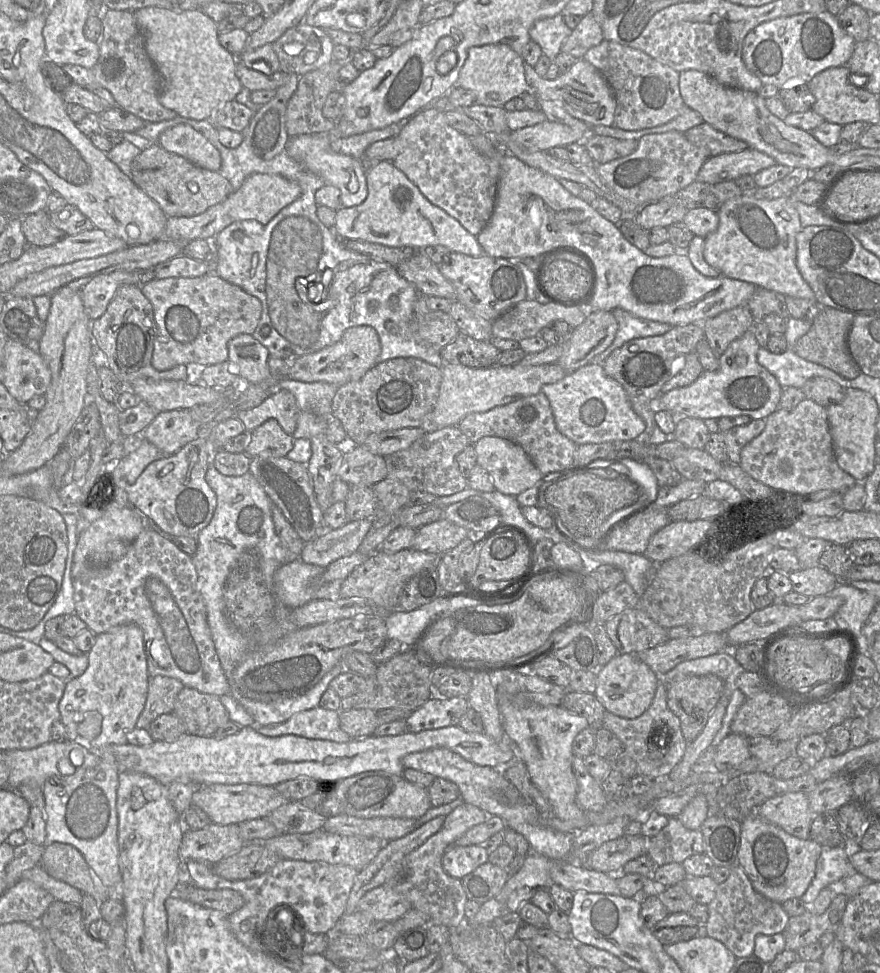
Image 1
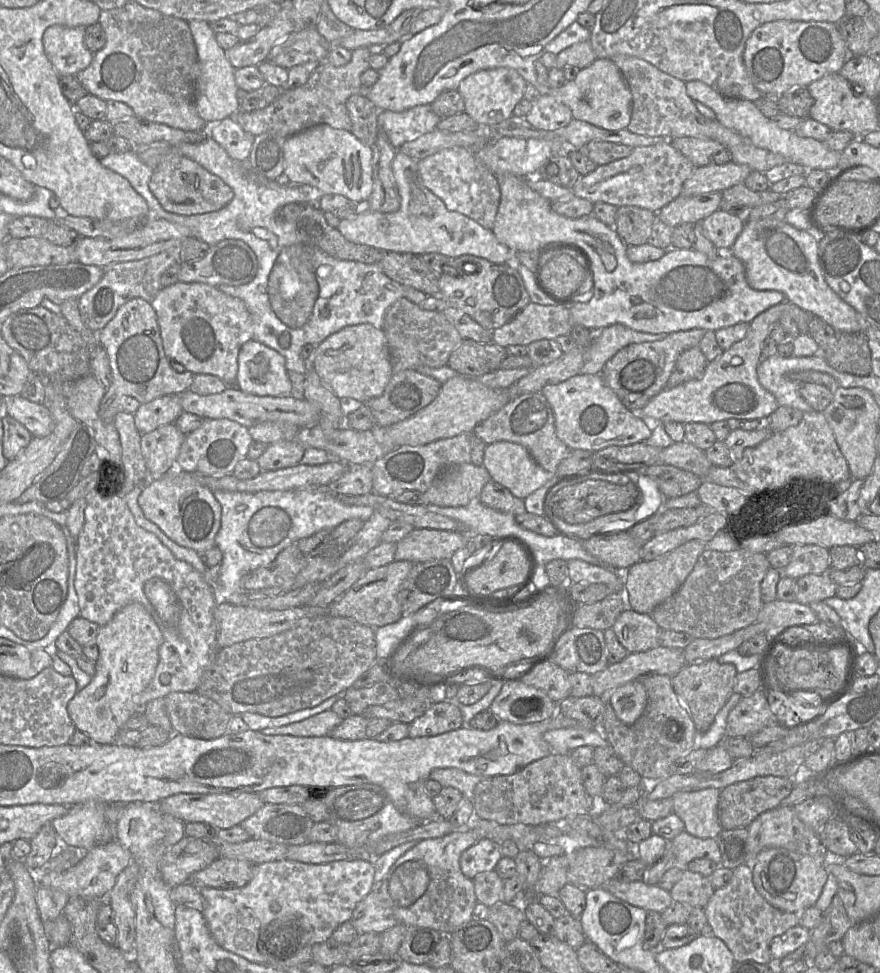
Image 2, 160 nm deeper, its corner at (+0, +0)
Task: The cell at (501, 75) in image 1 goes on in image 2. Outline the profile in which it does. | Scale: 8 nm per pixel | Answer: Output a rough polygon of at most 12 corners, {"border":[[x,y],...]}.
{"border":[[515,69],[480,70],[457,90],[478,125],[513,115],[527,84]]}

